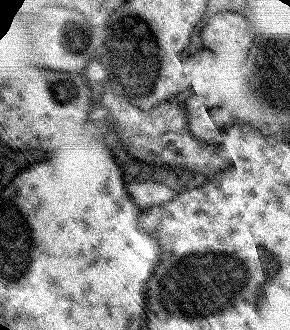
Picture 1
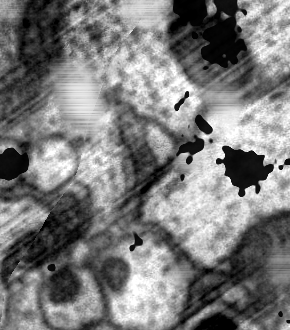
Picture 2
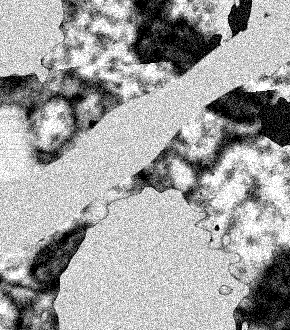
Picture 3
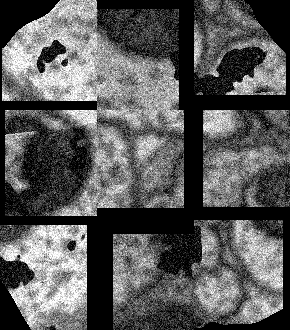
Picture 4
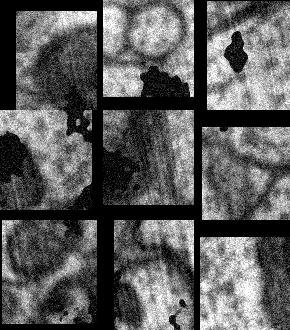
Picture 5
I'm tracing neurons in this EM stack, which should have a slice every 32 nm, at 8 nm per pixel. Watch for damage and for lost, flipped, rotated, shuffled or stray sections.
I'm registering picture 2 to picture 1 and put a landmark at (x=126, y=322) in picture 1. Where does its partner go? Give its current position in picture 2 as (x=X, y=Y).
(x=284, y=98)

